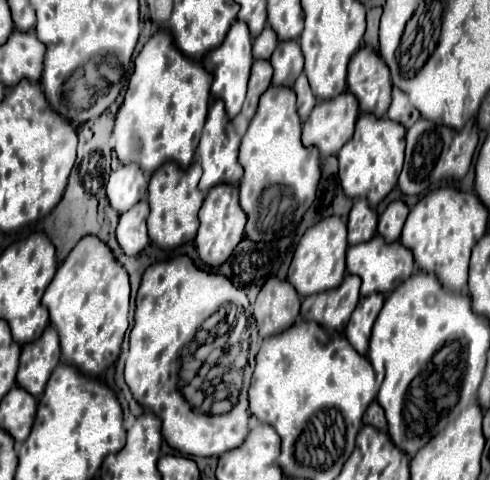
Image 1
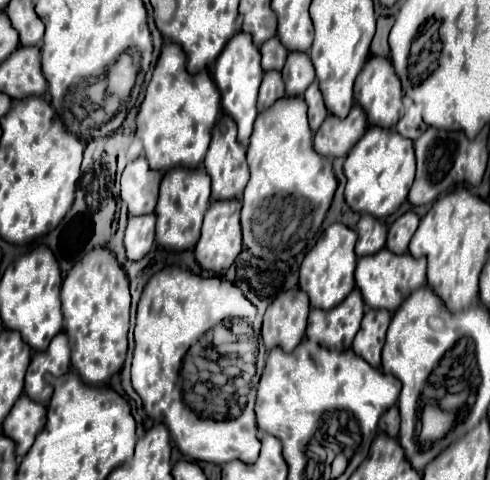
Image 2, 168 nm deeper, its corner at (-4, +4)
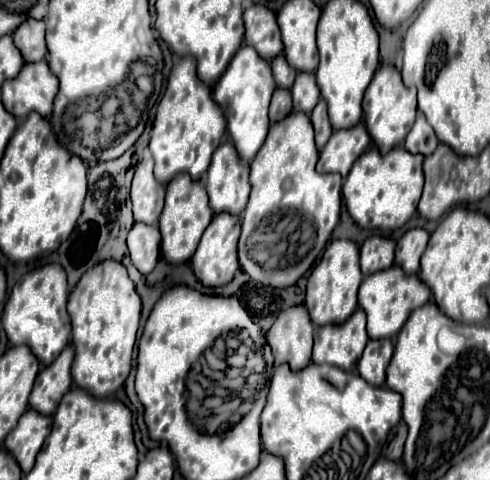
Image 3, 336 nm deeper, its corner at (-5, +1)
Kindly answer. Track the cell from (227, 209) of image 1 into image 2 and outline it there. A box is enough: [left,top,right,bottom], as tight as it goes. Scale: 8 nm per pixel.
[196,200,242,272]

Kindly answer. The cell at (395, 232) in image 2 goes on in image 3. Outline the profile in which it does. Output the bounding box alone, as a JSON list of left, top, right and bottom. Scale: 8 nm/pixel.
[395,229,429,275]

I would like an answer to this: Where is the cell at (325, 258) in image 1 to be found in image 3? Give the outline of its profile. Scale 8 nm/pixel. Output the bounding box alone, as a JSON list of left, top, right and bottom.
[305,239,363,325]

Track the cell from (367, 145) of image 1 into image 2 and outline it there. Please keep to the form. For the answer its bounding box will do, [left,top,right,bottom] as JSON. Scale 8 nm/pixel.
[344,126,414,218]

